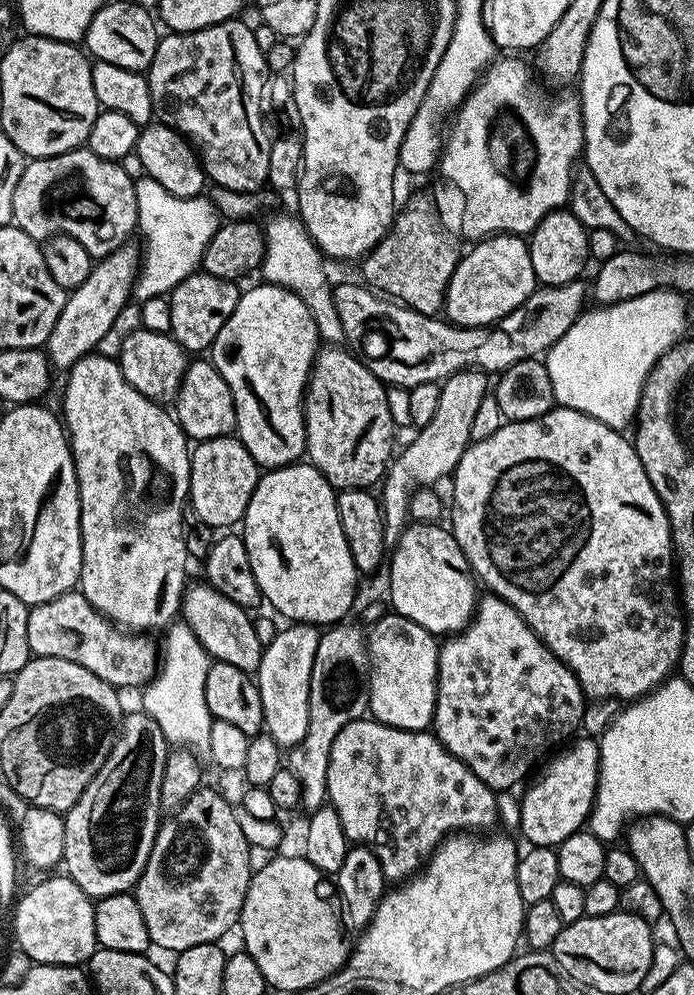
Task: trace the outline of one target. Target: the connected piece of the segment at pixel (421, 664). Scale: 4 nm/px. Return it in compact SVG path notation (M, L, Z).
M386 614L380 621L371 625L370 631L366 636L368 642L368 660L372 663L372 673L368 679L368 712L381 724L388 724L392 728L401 728L402 730L410 730L411 732L423 732L431 725L432 715L436 709L436 675L438 674L438 640L433 633L428 632L422 626L418 626L418 622L414 622L405 616L397 616L395 614Z

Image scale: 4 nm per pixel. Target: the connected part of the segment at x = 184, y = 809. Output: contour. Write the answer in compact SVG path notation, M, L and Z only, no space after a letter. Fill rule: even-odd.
M204 786L161 823L150 858L134 889L142 918L146 918L149 941L155 947L157 944L171 954L179 954L190 950L190 946L223 941L223 936L239 925L240 911L246 902L246 890L254 871L254 863L248 857L250 845L240 821L241 817L236 816L235 810L218 793Z

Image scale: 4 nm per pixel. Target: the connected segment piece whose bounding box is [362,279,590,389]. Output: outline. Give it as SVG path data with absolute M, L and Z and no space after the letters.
M578 279L558 286L537 287L512 313L506 314L494 324L482 325L481 328L457 328L447 319L427 316L407 304L389 302L388 320L380 316L380 328L364 332L363 359L369 370L385 386L394 388L410 389L426 382L443 382L448 376L464 369L479 370L485 374L502 373L515 363L547 353L549 348L556 345L558 338L562 338L562 334L566 334L566 330L574 326L576 319L585 311L584 299L587 301L590 296L589 285L584 283L583 279Z

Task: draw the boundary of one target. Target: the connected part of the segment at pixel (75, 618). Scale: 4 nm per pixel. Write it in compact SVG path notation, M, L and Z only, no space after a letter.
M79 590L63 592L50 602L29 607L26 634L30 638L33 657L66 658L66 662L78 662L78 666L86 666L90 674L98 674L102 682L110 682L118 690L147 685L156 675L162 659L151 635L130 632L113 624L90 606Z

